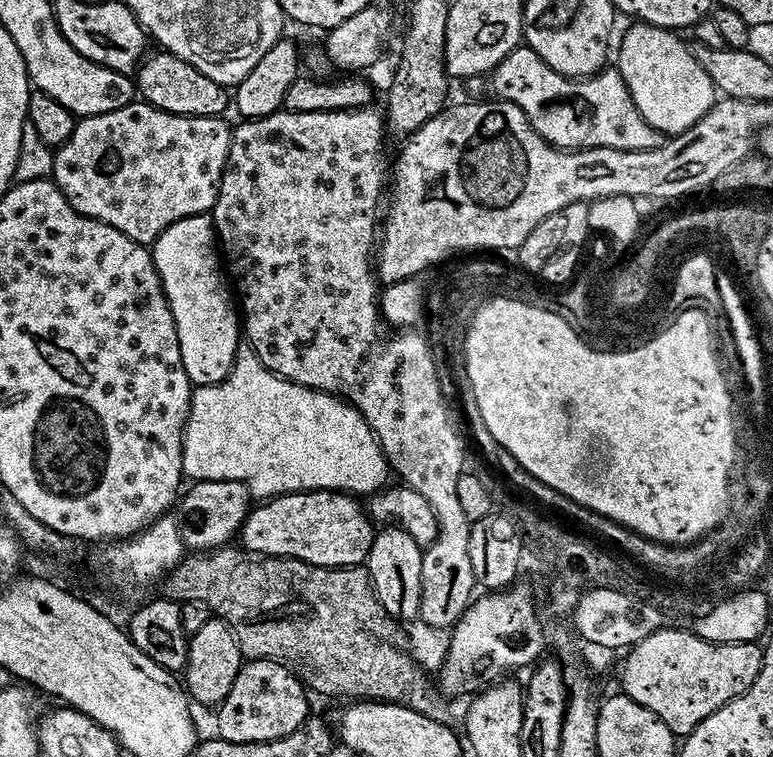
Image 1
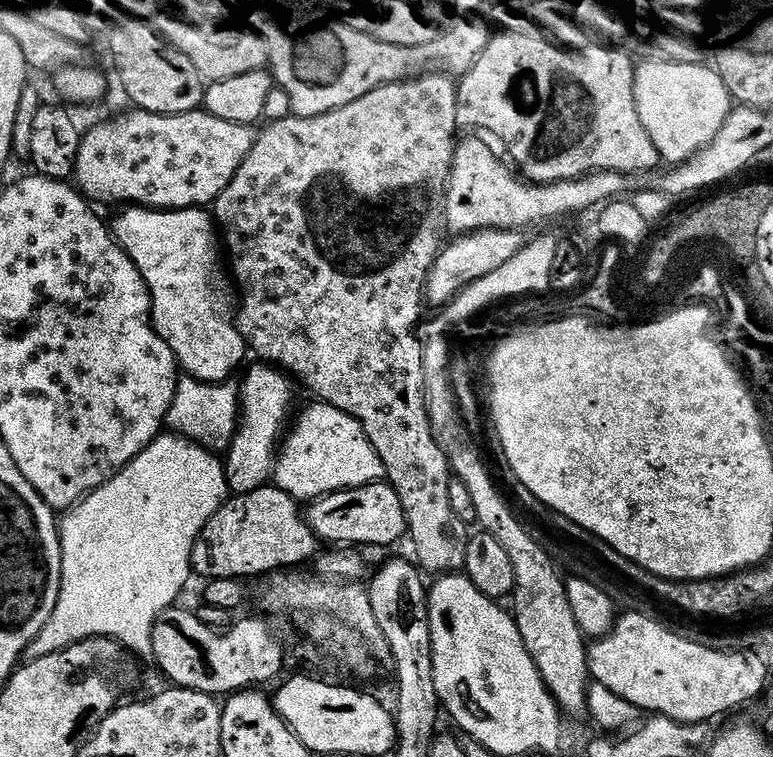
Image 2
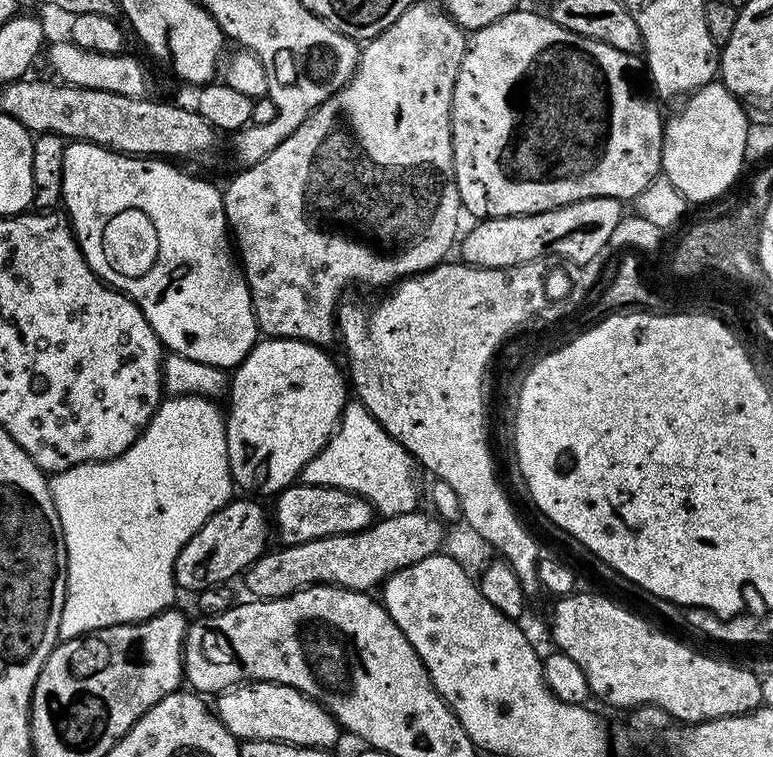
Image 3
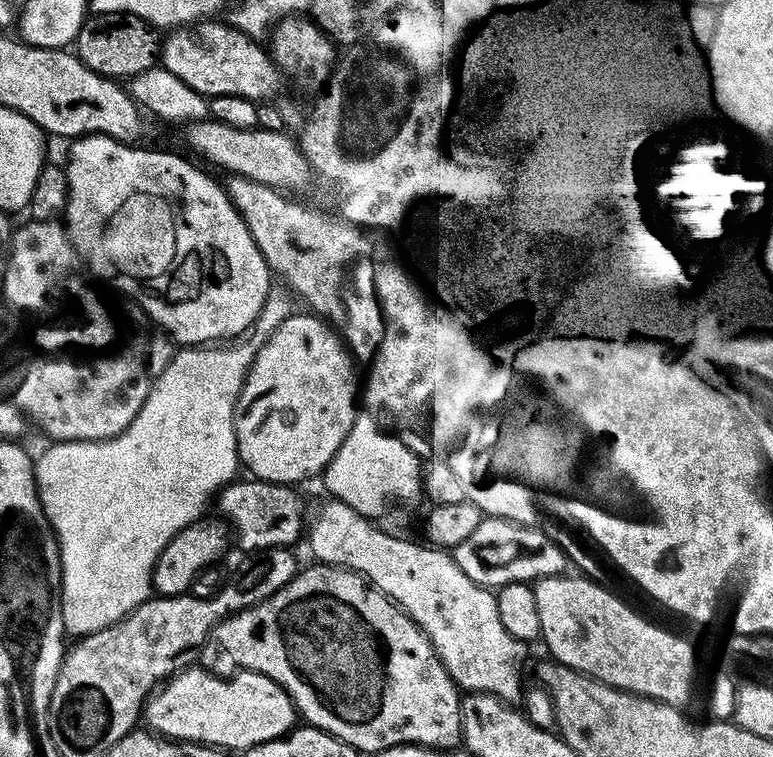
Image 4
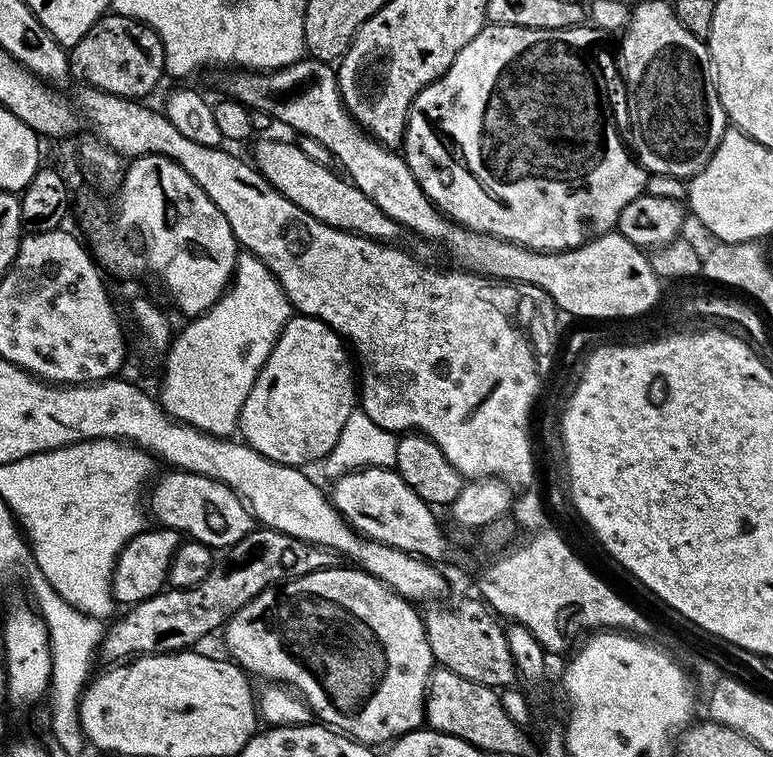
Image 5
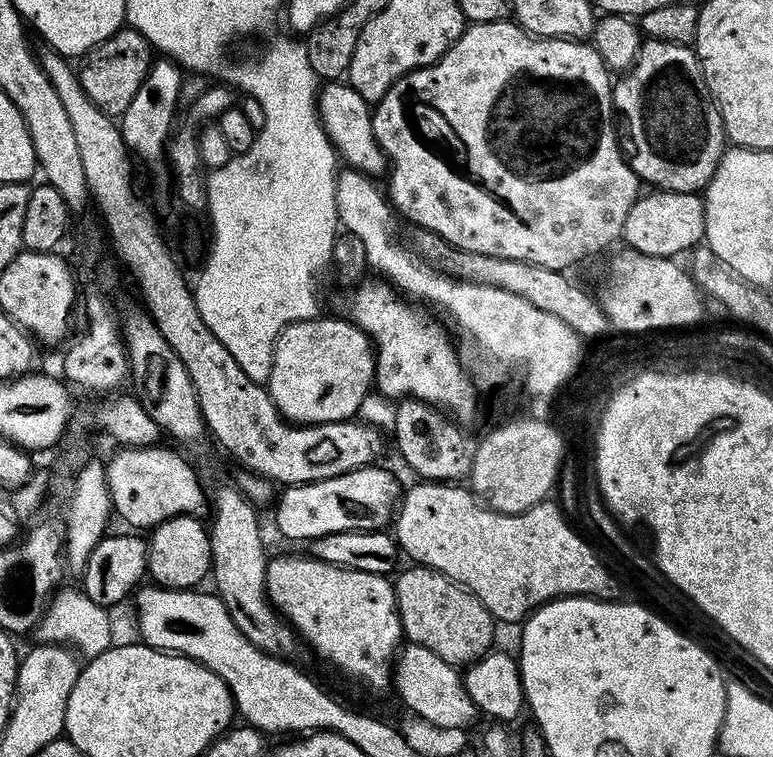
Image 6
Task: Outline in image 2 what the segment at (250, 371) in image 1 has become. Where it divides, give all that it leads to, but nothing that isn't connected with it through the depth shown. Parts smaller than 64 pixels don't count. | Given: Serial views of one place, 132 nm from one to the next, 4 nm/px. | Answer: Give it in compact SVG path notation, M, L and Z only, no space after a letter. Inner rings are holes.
M187 374L181 375L176 381L176 394L166 417L167 427L189 440L196 441L203 448L227 449L238 427L238 388L230 383L208 383ZM311 402L300 412L300 417L295 417L294 423L287 429L286 435L283 437L282 443L279 445L276 453L276 463L274 465L274 483L276 487L286 490L289 496L297 502L311 502L318 496L324 496L328 492L337 492L339 488L353 488L354 486L362 486L363 484L370 483L371 480L378 480L384 476L384 467L378 458L378 454L374 450L374 446L366 438L366 434L362 430L362 426L358 423L353 416L346 414L342 410L338 410L334 406L323 402Z

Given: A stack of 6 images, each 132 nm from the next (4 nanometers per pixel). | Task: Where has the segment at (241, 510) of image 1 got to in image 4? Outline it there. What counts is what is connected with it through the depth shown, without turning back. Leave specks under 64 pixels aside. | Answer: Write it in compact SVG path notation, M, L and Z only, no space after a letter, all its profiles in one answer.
M315 314L307 315L288 316L278 330L266 337L248 367L236 407L232 409L236 452L240 455L243 471L248 471L245 473L249 477L271 484L296 486L299 480L319 477L334 458L338 446L342 446L358 415L358 372L353 357L344 341L325 321Z

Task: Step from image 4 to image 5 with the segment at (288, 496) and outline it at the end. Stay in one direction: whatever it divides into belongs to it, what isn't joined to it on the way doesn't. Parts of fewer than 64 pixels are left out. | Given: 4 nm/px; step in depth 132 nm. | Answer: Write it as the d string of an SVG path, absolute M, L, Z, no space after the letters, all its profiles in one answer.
M168 470L158 480L151 485L152 512L150 508L151 519L153 516L157 525L187 534L213 550L231 549L254 531L254 517L248 505L233 488L226 487L222 482L183 470Z

